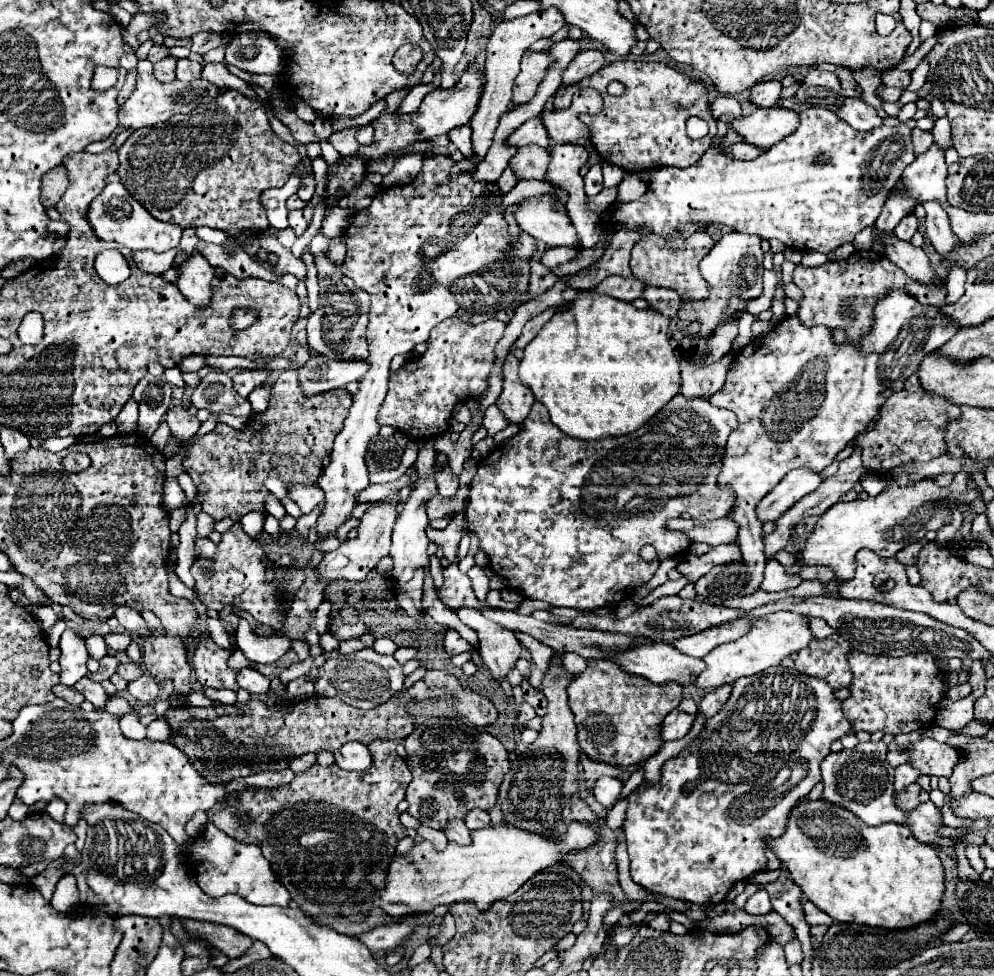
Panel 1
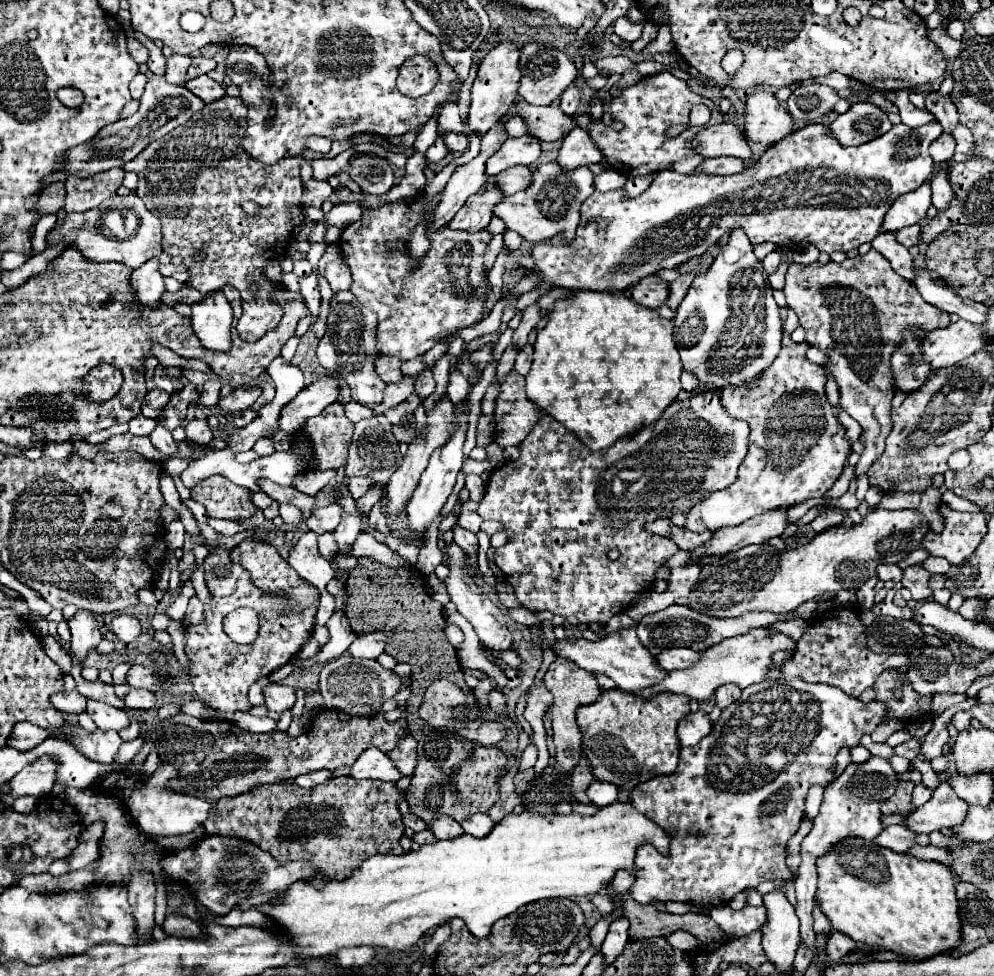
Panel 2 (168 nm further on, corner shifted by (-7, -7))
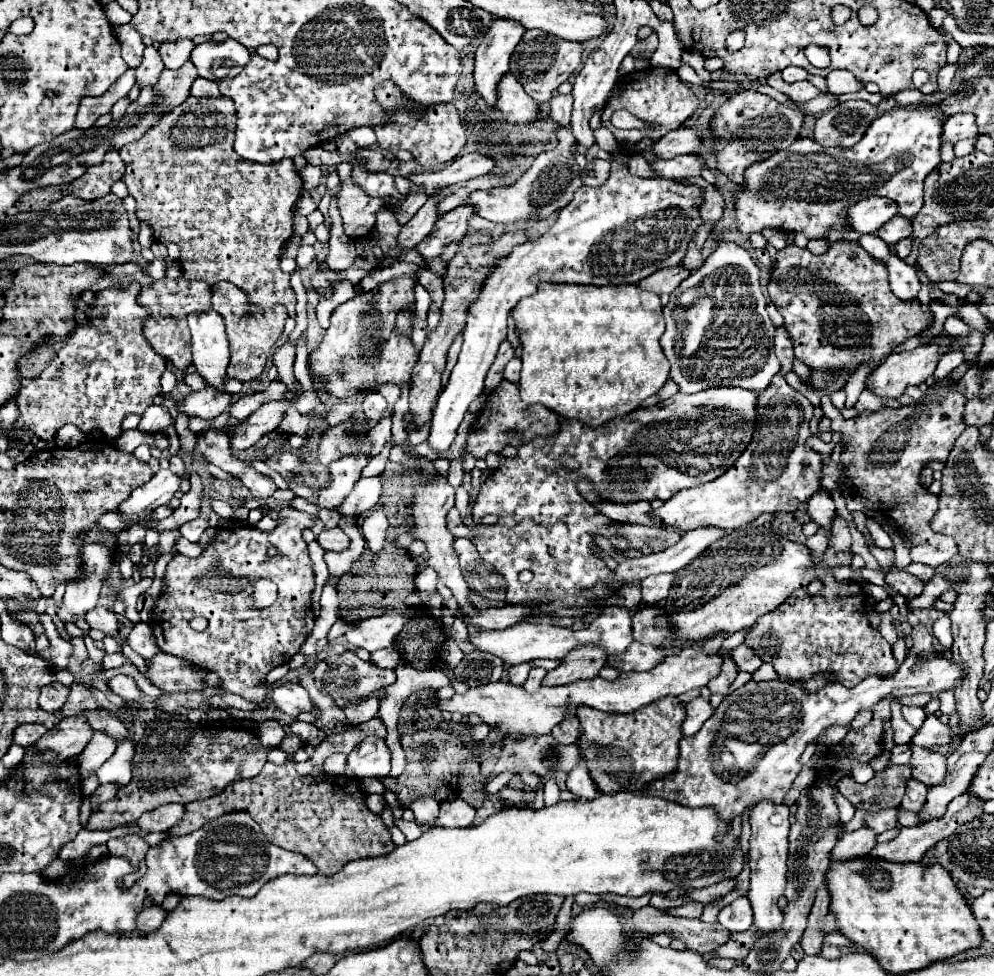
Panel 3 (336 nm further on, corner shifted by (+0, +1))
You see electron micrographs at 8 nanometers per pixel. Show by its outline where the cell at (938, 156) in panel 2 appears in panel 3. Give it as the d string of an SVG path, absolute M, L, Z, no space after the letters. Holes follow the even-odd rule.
M971 113L953 115L943 125L943 133L941 133L943 143L955 143L959 139L973 139L973 137L977 137L977 125Z

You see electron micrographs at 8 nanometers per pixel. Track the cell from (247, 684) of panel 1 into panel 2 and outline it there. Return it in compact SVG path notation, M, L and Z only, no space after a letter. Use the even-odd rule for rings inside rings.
M272 683L264 689L264 703L270 711L282 715L284 711L292 709L296 703L296 689L294 687L286 687L280 683Z

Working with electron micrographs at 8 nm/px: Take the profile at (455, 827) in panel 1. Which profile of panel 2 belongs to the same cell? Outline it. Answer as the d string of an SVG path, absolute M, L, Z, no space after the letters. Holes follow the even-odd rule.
M438 815L436 819L434 819L434 823L430 823L428 825L428 829L434 833L434 837L438 837L438 839L452 839L454 835L458 837L458 835L462 835L464 831L460 829L460 825L452 819L452 817L448 817L448 815Z

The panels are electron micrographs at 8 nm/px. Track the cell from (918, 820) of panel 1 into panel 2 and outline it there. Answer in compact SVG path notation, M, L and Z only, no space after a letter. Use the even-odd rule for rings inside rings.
M890 825L880 831L874 843L884 849L892 849L896 853L904 853L914 845L914 837L916 833L912 833L910 829L904 829L904 825Z

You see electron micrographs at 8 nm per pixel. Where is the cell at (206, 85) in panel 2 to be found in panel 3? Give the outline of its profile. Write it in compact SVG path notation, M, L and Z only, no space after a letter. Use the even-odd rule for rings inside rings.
M197 77L197 79L193 81L191 95L193 95L193 97L219 97L221 93L219 93L219 85L217 85L215 81Z

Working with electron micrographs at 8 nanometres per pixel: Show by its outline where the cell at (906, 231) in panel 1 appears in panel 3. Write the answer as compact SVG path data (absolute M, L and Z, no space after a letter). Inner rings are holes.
M897 215L897 217L893 217L891 221L887 221L887 223L877 231L877 235L879 235L885 243L895 245L897 241L901 241L901 239L905 239L905 237L911 237L911 221L909 221L907 217Z

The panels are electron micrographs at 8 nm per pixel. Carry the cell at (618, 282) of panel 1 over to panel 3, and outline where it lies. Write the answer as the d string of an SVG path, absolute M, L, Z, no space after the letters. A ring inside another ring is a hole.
M677 265L677 267L669 267L669 269L659 269L657 273L645 277L645 281L639 281L637 287L643 291L651 291L657 295L663 293L671 293L691 271L687 271L685 267Z

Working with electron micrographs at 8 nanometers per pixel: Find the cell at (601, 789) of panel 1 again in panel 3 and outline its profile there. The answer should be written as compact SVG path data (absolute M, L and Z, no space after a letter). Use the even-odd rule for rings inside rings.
M581 763L575 769L571 769L569 777L567 777L567 789L577 795L579 799L593 799L599 795L599 789L595 785L595 781L589 777L587 767Z

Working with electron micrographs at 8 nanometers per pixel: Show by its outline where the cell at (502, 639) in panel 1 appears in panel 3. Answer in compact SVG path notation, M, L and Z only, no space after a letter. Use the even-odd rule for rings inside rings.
M439 477L437 481L431 481L427 485L417 485L415 487L413 505L415 505L413 507L413 519L415 519L413 535L415 535L415 539L421 539L427 545L427 565L433 567L437 571L437 575L439 575L439 581L453 591L453 597L457 599L461 613L465 613L465 615L477 613L477 609L467 601L471 589L467 587L465 575L459 569L457 553L453 551L453 539L455 537L449 533L449 529L445 525L445 515L455 505L455 491L453 491L453 487L443 477Z

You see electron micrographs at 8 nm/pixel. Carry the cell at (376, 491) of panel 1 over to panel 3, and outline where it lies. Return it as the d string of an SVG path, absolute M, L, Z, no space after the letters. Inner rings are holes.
M287 507L279 513L279 523L271 533L231 521L219 529L217 539L197 559L177 553L167 565L169 583L151 613L151 627L159 649L215 671L221 681L221 685L217 685L219 691L263 703L267 687L261 687L259 683L273 667L287 663L299 653L307 635L313 631L315 615L311 609L311 591L315 579L301 531L313 527L315 521L315 515ZM271 545L279 549L279 555L267 555ZM193 561L219 561L219 567L199 575L193 573L193 565L203 563ZM259 577L267 577L279 587L277 601L265 609L255 609L251 597L251 583ZM215 589L235 589L235 593ZM195 615L203 615L209 621L209 627L203 633L193 631L189 625Z

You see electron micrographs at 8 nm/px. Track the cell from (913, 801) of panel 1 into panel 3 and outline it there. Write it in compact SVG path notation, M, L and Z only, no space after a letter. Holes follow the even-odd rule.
M891 765L883 771L877 771L865 785L859 785L853 777L845 775L837 781L837 789L853 803L855 809L881 811L901 805L907 781L911 777L909 765Z

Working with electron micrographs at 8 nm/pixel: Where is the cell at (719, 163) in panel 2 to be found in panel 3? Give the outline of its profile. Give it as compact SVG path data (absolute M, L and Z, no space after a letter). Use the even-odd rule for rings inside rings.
M677 155L673 159L659 159L649 165L651 171L659 177L685 179L685 177L699 177L707 163L701 155Z

